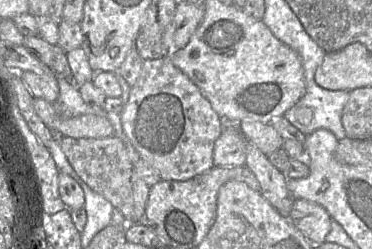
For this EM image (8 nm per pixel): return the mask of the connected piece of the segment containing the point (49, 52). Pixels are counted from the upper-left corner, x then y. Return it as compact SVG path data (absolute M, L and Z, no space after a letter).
M26 36L22 44L31 54L47 65L58 78L71 79L72 72L65 52L40 36Z

